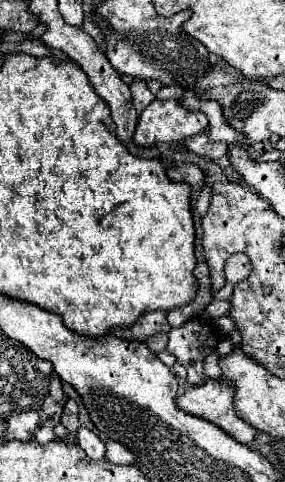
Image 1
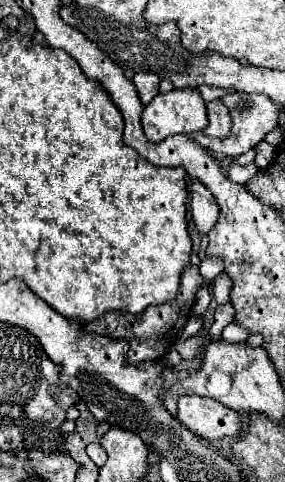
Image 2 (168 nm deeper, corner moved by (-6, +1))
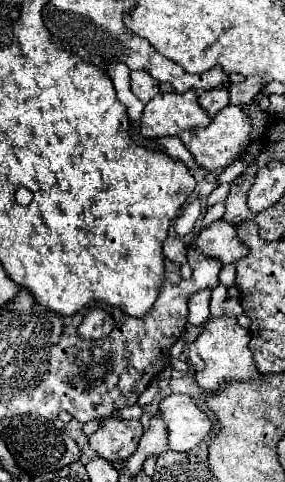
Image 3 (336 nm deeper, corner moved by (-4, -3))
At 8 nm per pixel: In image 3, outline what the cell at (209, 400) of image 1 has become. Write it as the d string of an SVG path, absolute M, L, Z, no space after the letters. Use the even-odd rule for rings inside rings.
M171 394L159 406L169 430L171 450L187 452L215 430L215 422L187 394Z

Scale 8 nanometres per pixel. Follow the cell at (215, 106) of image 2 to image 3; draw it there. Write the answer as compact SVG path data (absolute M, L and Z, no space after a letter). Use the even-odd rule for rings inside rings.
M223 84L221 88L203 92L203 94L199 96L199 104L201 104L201 108L209 114L209 118L217 116L217 112L223 110L223 108L229 104L229 94L227 94L225 84Z

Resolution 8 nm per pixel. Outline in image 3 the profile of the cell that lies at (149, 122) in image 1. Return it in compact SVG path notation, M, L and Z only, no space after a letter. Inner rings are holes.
M189 90L185 94L157 94L143 110L141 116L141 136L161 138L177 136L183 128L205 128L209 116L197 102L197 92Z

